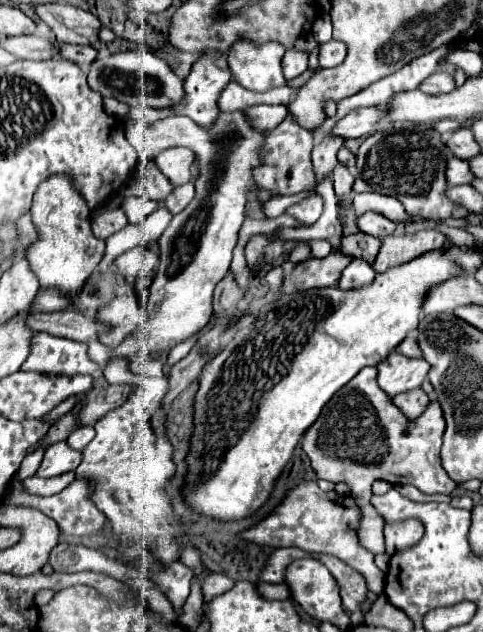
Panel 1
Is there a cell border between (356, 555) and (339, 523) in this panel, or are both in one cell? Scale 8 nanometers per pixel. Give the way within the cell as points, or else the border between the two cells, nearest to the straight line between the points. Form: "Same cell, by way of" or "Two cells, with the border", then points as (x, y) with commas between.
Same cell, by way of (339, 541)

